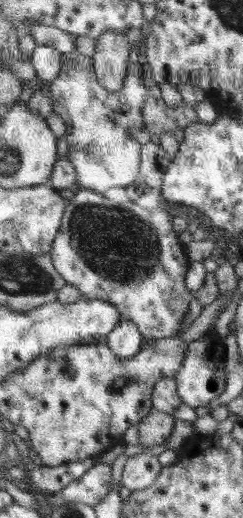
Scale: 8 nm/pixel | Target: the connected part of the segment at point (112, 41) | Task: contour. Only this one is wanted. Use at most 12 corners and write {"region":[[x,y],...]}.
{"region":[[128,36],[97,38],[93,60],[105,90],[124,88]]}

